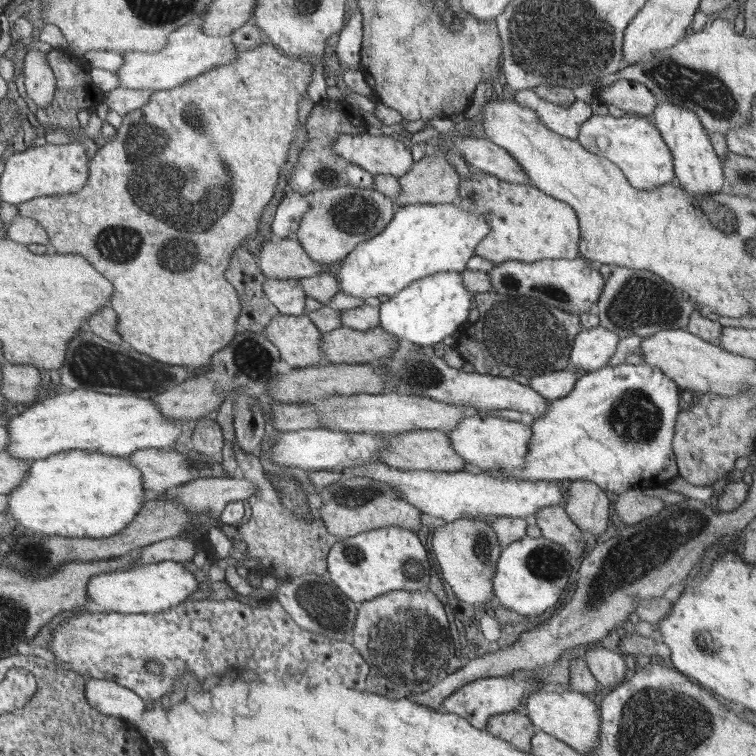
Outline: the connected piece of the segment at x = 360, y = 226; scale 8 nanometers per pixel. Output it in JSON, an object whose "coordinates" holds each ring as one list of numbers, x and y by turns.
{"coordinates":[[326,187,311,194,311,207,309,212,303,214,296,240,304,247,309,257,319,263,328,264,344,260,362,242,382,233,396,213,394,200,380,194,374,188]]}

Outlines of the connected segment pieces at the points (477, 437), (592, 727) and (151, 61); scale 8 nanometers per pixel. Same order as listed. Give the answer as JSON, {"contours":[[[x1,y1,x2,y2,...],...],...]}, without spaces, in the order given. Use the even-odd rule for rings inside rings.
{"contours":[[[466,417,459,422,454,430,446,430,451,438,451,445,462,455,470,465,478,466,484,471,492,469,508,469,508,471,522,471,527,460,527,452,533,426,523,422,514,422,500,417]],[[539,688,523,704,528,708,530,720,537,730,551,734,554,738,568,743,583,755,589,754,593,748,599,746,599,742,601,742,601,710,591,696,569,689,557,693]],[[194,23,182,25,169,34,169,42,158,52,128,51,122,53,122,56,124,64,116,72,122,87,162,91,185,84,217,66,229,64,237,58,237,50,230,36,207,35,200,23]]]}

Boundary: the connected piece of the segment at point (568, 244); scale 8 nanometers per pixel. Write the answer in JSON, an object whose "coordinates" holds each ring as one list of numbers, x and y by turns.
{"coordinates":[[484,172,471,174,470,178,461,177,456,204,464,210,482,213,491,224,491,232,477,245,474,255,482,256,495,265,510,260,536,262,543,259,580,258,579,241,582,240,582,232,579,230,579,216,567,202,547,195,532,184,514,184]]}

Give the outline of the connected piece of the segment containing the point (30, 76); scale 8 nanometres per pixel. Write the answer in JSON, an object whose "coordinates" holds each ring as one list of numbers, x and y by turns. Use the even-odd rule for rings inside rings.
{"coordinates":[[32,48,25,55,25,63,23,68,24,86,26,94,30,100,36,102,37,108,45,108,47,104,52,102,55,96,56,77,51,64,47,62,47,53,38,48]]}

